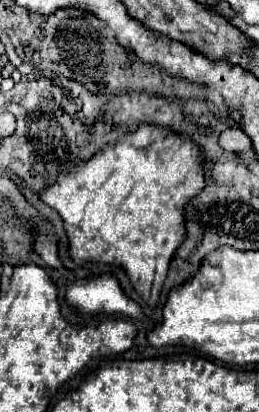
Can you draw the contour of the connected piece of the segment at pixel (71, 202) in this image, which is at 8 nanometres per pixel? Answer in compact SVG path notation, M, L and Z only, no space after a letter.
M140 125L136 133L126 135L116 145L96 153L92 161L80 163L68 175L60 175L56 185L40 191L40 197L62 215L64 229L70 237L70 255L76 263L100 261L124 267L134 289L149 306L154 307L166 279L170 259L184 239L184 203L204 185L202 157L190 139L172 135L168 129L154 125Z

